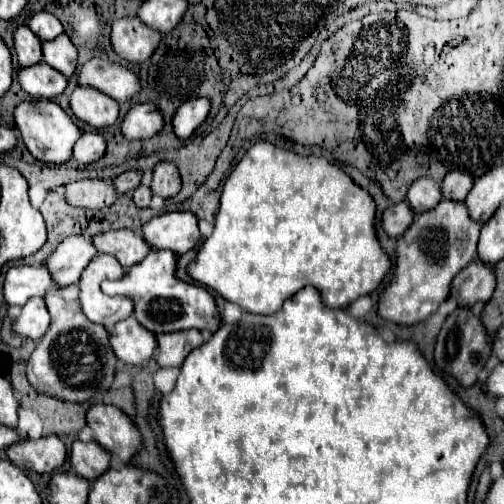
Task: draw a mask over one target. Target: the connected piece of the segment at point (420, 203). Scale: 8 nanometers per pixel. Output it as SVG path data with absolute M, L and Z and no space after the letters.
M420 178L416 180L408 192L406 192L408 204L412 208L414 214L432 210L438 202L440 202L440 184L436 180L428 180L428 178Z

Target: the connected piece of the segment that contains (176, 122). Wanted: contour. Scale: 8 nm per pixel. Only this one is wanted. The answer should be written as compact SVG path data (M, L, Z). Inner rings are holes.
M196 98L184 102L172 116L172 130L178 138L190 138L194 130L206 120L210 110L210 100L206 98Z

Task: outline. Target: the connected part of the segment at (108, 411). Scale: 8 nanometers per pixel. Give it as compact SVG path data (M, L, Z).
M92 404L86 412L86 424L94 432L94 442L124 464L128 464L142 446L138 428L116 406Z

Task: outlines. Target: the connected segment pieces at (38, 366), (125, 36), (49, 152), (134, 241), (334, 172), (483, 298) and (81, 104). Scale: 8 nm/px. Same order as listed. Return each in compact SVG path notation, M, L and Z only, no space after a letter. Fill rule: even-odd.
M72 284L68 288L52 288L52 292L44 296L50 312L50 328L36 344L26 366L28 382L36 392L68 402L92 400L100 388L108 390L112 386L116 372L116 356L112 356L112 348L108 348L108 332L100 328L100 324L84 320L78 292L78 286Z
M120 18L112 24L110 32L110 44L112 50L132 64L146 62L152 52L156 50L156 44L160 42L160 32L152 32L140 24L136 18Z
M28 100L20 102L14 110L14 122L20 130L22 142L28 148L28 152L46 164L64 164L72 156L72 146L80 138L78 126L72 122L72 118L52 100Z
M128 230L100 232L92 238L92 244L98 250L98 254L112 254L116 260L120 260L122 268L126 270L132 264L144 260L144 256L150 252L148 244L144 244L144 240L140 240L138 234Z
M256 142L248 152L246 156L234 166L234 170L230 172L230 176L226 178L224 182L224 188L222 188L222 200L220 200L220 210L216 214L216 222L214 222L214 232L210 238L204 240L204 244L200 246L196 258L188 264L186 272L188 276L198 282L200 286L204 288L210 288L214 292L218 292L224 300L228 302L234 302L238 304L242 310L246 312L252 312L252 314L274 314L282 308L282 302L290 296L294 296L298 290L302 290L304 286L314 286L318 292L320 292L320 298L322 298L322 304L328 306L328 308L346 308L348 304L352 304L354 300L358 300L360 296L366 296L370 292L374 292L382 278L386 276L386 272L390 270L390 260L386 256L386 252L380 248L380 242L376 238L376 228L374 228L374 218L376 218L376 206L374 206L374 200L372 196L358 188L350 176L346 176L346 172L328 162L326 158L316 158L316 156L310 156L310 158L302 158L298 154L292 154L290 150L282 150L270 142Z
M472 262L454 276L450 296L456 296L460 308L472 308L478 302L486 304L492 298L494 286L494 270L480 262Z
M76 86L70 94L72 114L96 130L104 130L118 120L118 104L110 96L92 92L92 88Z

